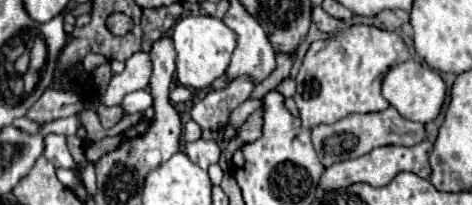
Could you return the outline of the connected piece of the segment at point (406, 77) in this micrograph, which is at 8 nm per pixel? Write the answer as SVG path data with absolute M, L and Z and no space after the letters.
M408 59L400 65L394 65L384 75L382 95L392 107L398 109L398 113L404 119L418 121L418 123L428 123L428 121L434 121L438 117L440 109L442 109L442 103L444 103L444 97L446 97L446 85L434 69L430 69L428 65L416 63L414 59Z

